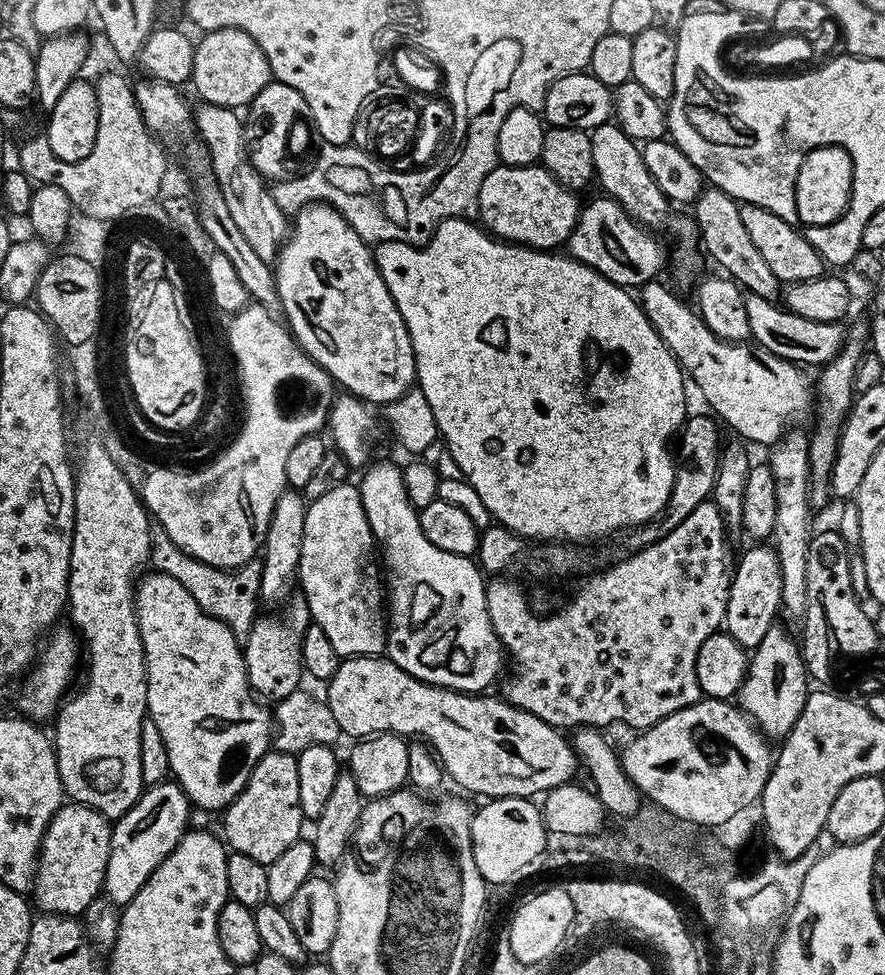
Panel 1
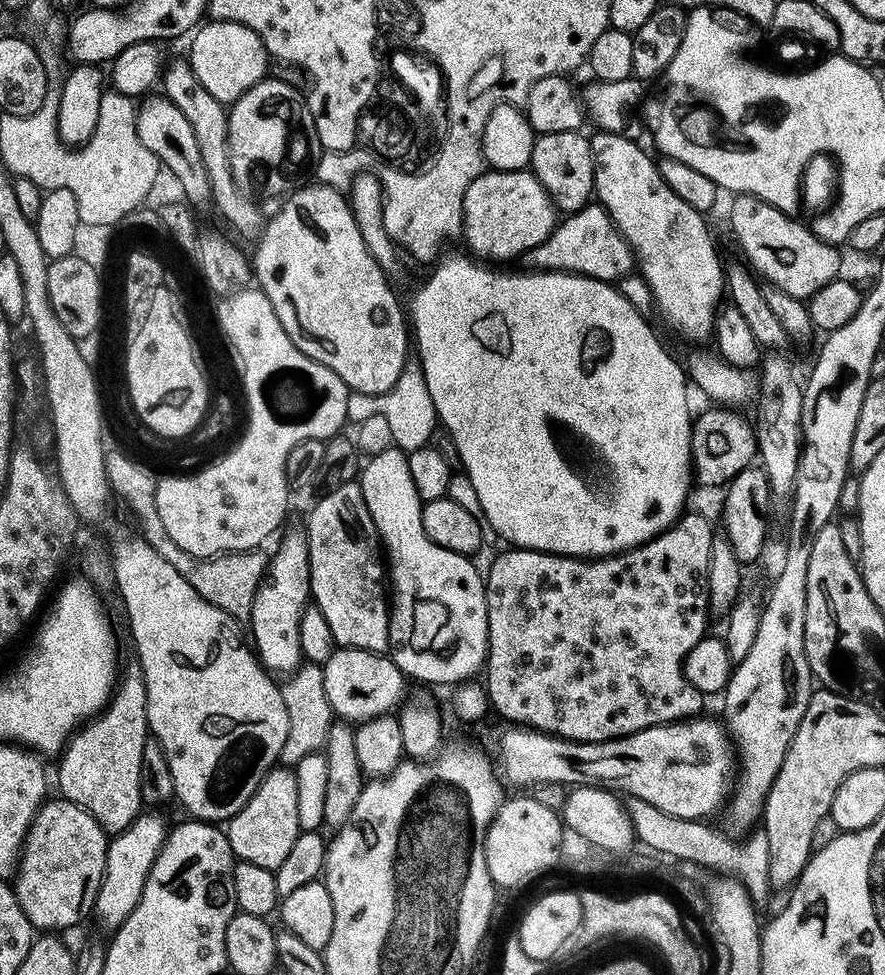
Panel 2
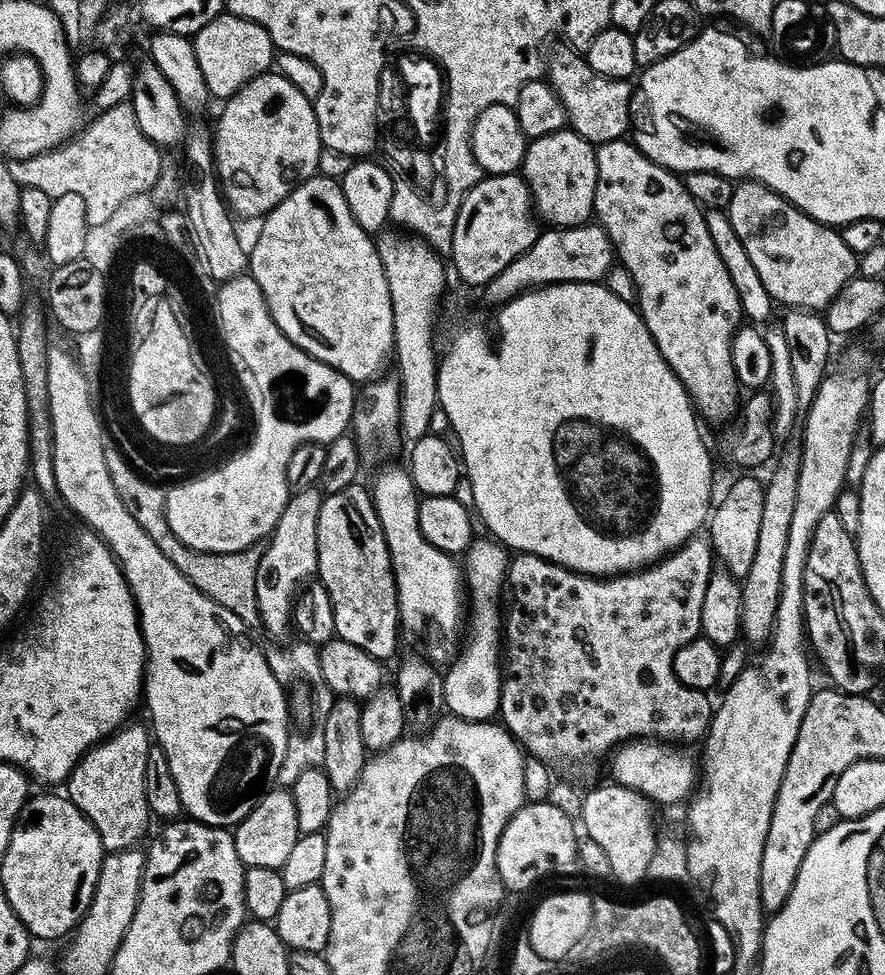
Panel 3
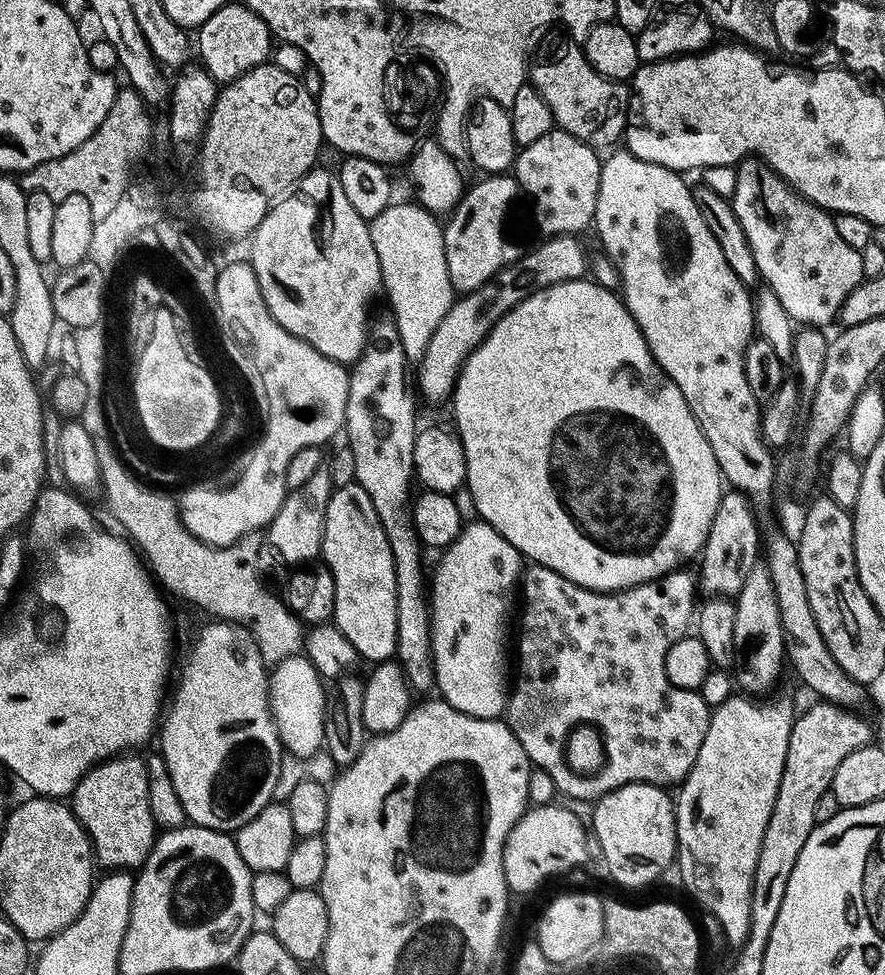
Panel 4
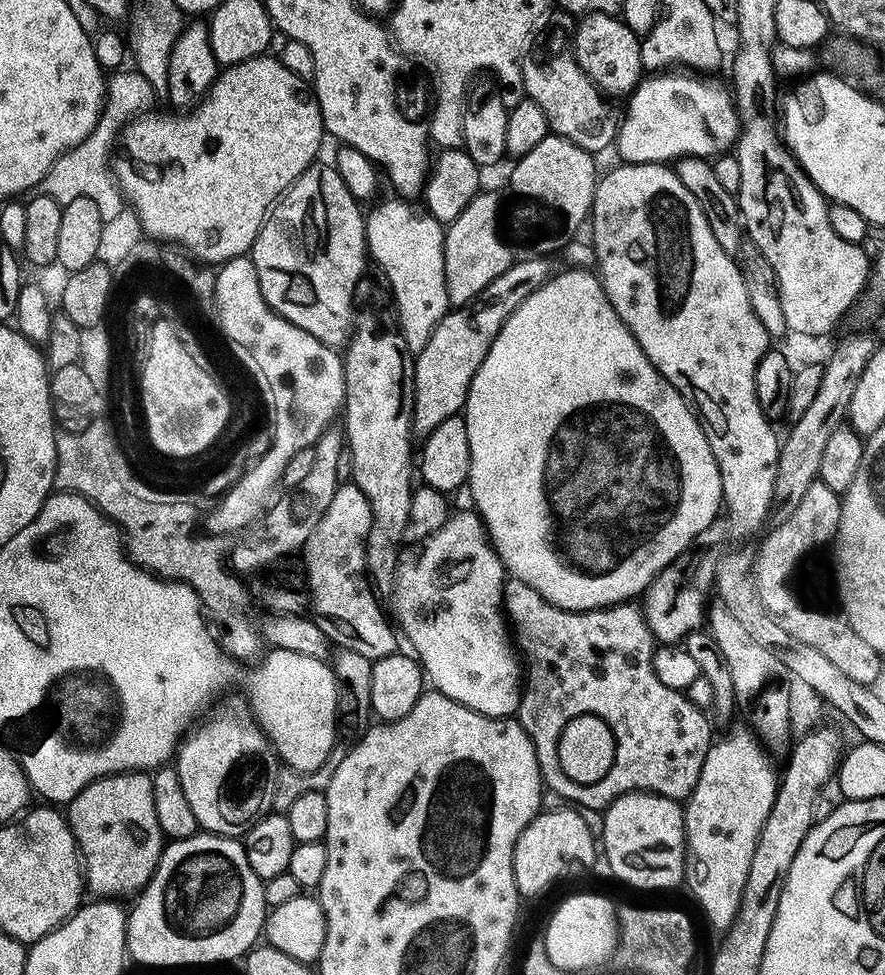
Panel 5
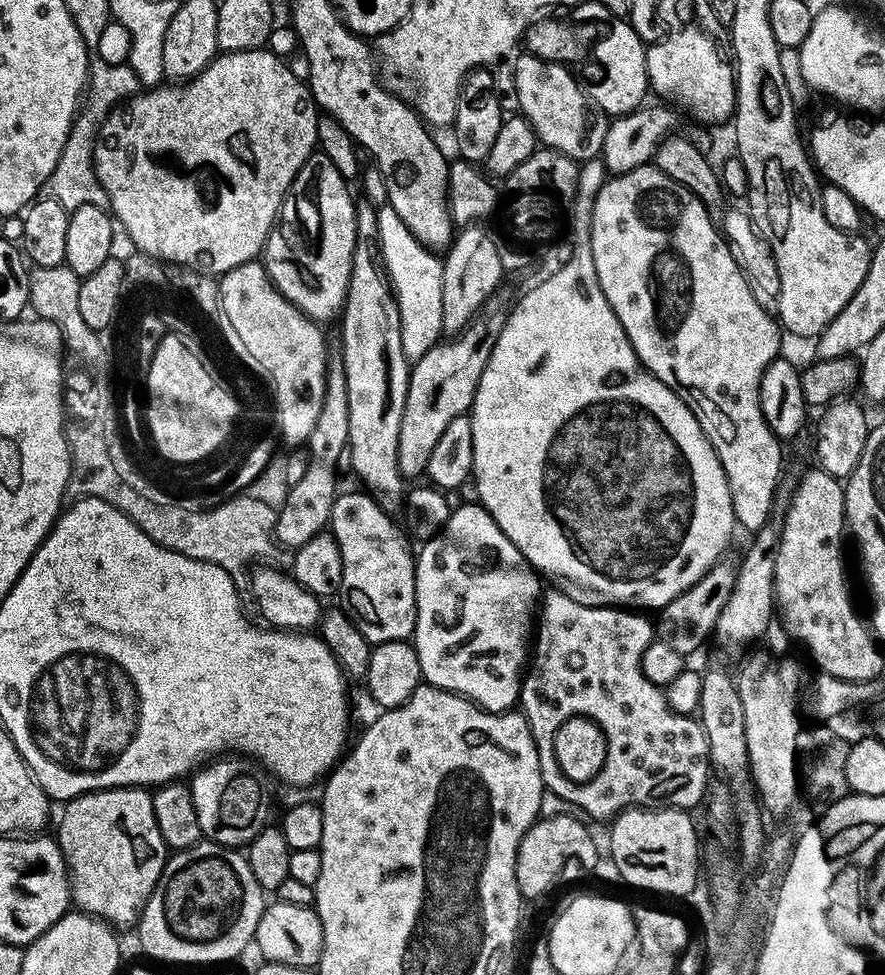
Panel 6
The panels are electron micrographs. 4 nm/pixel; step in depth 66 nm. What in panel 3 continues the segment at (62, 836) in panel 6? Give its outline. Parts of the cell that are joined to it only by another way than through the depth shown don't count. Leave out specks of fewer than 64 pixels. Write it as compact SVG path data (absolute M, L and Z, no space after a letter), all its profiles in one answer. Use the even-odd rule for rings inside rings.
M125 723L123 728L95 744L68 775L67 797L93 824L108 852L123 852L139 845L140 835L148 828L146 754L149 747L149 729L145 725L143 728L140 724Z

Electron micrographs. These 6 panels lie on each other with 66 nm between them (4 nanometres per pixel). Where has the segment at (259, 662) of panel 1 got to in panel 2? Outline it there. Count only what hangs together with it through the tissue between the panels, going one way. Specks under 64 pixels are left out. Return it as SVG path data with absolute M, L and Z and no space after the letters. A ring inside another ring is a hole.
M303 527L292 528L281 538L276 553L271 553L266 574L261 578L257 592L254 594L250 617L251 643L260 663L269 673L292 674L302 664L298 622L302 622L302 610L310 603L309 578L308 533Z

